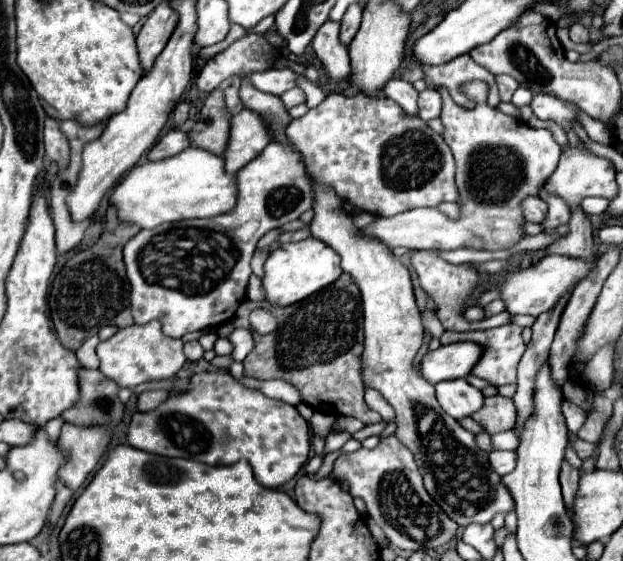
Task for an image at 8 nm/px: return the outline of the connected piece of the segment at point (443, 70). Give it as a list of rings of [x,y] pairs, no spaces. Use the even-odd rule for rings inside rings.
[[[460,55],[448,63],[442,63],[442,65],[422,65],[422,71],[424,71],[424,81],[430,89],[444,87],[450,93],[450,97],[454,99],[454,103],[464,109],[476,107],[476,103],[470,99],[464,99],[464,95],[458,89],[460,83],[470,81],[470,79],[480,79],[490,85],[490,93],[488,93],[490,107],[498,107],[498,103],[500,103],[494,75],[488,73],[484,67],[480,67],[470,55]]]

